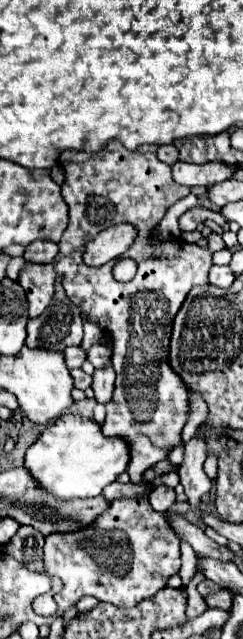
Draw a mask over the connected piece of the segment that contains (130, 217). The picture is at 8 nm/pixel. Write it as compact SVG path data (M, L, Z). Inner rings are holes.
M112 140L104 146L104 152L100 150L98 154L64 150L60 154L60 164L66 174L62 196L70 208L70 224L60 238L60 252L54 262L48 266L26 262L20 270L18 284L26 292L30 318L36 318L54 296L54 278L64 274L68 298L92 320L96 320L102 330L112 334L116 386L112 402L106 404L108 414L102 430L108 436L120 434L128 442L130 482L142 484L144 470L168 458L168 452L180 444L180 432L188 422L186 384L168 364L174 316L194 284L208 284L212 254L226 248L226 244L216 232L208 236L206 248L182 240L152 240L152 230L164 218L166 210L190 194L190 188L172 180L170 166L156 158L154 144L144 144L132 152ZM122 222L130 222L138 230L130 252L124 254L124 258L130 256L138 262L138 276L126 284L116 282L112 276L116 260L100 268L92 268L82 262L84 240L92 240L98 232Z

